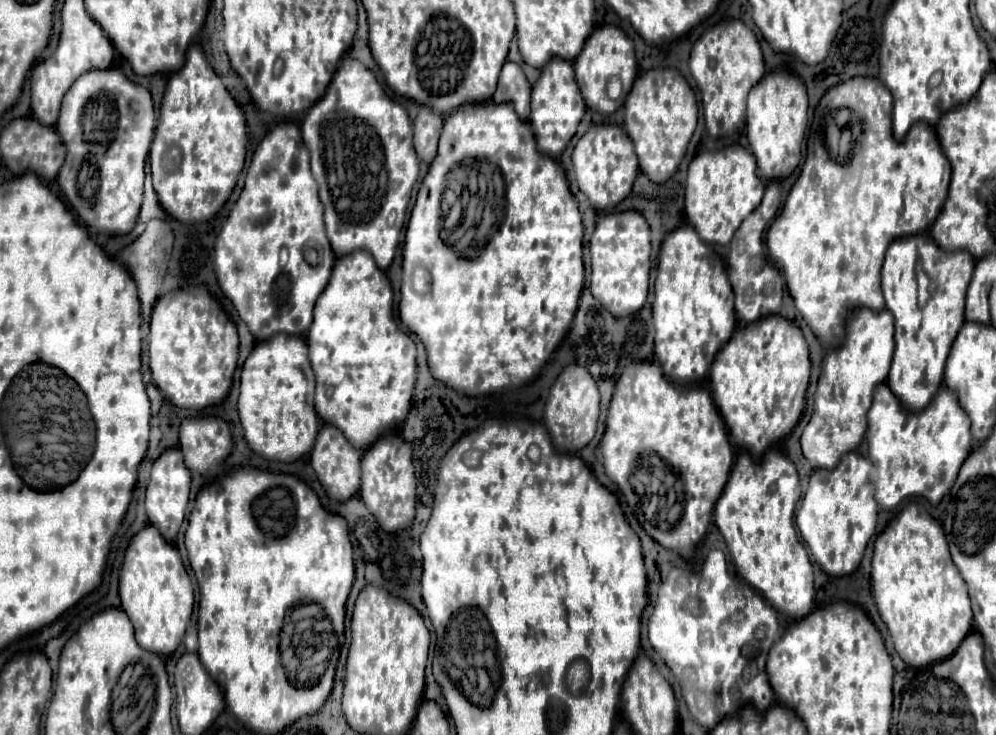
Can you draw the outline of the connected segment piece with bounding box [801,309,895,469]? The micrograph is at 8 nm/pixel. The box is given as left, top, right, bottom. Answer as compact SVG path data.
M859 309L851 315L847 323L847 333L845 341L839 349L831 349L829 355L823 361L823 371L819 377L819 385L815 391L815 413L807 425L807 429L801 435L801 449L805 459L815 467L815 469L835 469L839 459L845 453L851 453L859 447L865 429L867 429L867 411L875 393L875 387L879 383L885 383L889 375L889 365L893 359L893 317L889 311L875 313L871 309Z

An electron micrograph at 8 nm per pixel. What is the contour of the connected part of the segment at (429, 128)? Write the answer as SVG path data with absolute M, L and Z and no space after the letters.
M419 107L419 115L413 123L413 147L419 161L431 165L437 155L437 145L441 137L441 125L445 117L431 111L429 107Z

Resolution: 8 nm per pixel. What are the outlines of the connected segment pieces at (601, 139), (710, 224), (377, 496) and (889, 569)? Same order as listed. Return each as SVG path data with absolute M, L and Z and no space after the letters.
M617 125L589 127L589 131L575 145L573 167L579 189L587 195L591 207L597 211L607 211L613 209L617 203L621 203L631 193L633 181L639 173L639 163L633 151L633 143L629 141L627 133Z
M739 147L719 151L701 151L689 165L685 187L685 215L687 223L699 233L701 241L727 245L741 221L751 215L761 203L765 183L757 177L757 163L753 155Z
M381 437L373 447L363 453L361 461L361 491L359 497L363 499L365 507L373 513L379 527L385 533L397 533L407 529L415 519L415 469L411 461L411 445L405 443L401 437Z
M909 503L889 523L883 535L877 537L871 579L879 615L889 629L895 651L899 653L907 667L925 669L931 663L949 657L949 653L953 653L953 649L957 649L957 645L961 645L961 641L969 635L973 625L973 613L967 595L967 585L951 561L951 553L941 525L925 511L921 503Z

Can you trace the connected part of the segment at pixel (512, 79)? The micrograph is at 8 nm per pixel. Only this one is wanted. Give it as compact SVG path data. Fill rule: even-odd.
M507 61L501 69L499 87L493 95L493 101L513 103L521 121L527 121L529 119L529 93L531 93L531 85L527 83L521 67Z

